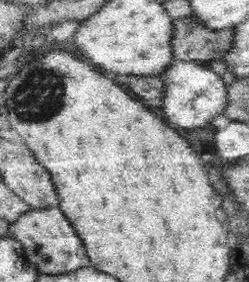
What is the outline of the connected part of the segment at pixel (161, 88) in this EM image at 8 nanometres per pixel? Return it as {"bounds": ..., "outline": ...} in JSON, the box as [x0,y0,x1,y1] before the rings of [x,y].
{"bounds":[115,74,167,114],"outline":[[[117,74],[115,81],[129,91],[135,90],[135,94],[139,94],[145,102],[151,102],[151,106],[155,106],[155,111],[162,114],[165,108],[165,96],[167,96],[167,81],[163,77]]]}

